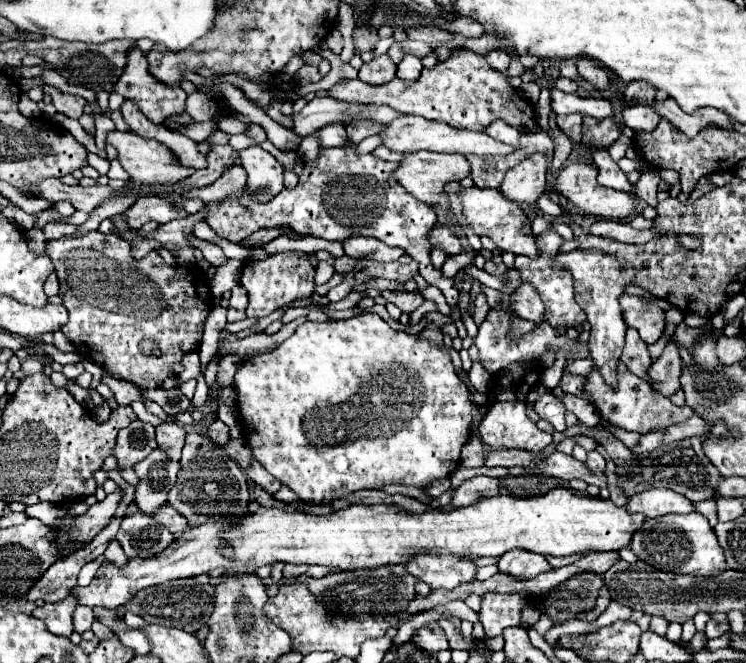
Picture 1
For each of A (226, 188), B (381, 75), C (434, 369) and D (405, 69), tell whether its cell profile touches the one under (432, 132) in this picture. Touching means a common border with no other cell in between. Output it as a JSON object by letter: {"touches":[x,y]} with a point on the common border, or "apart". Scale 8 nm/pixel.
{"A":"apart","B":"apart","C":"apart","D":"apart"}

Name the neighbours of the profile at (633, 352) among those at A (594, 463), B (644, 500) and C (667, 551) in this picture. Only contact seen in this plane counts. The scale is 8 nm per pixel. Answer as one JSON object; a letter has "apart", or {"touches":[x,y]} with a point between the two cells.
{"A":"apart","B":"apart","C":"apart"}

